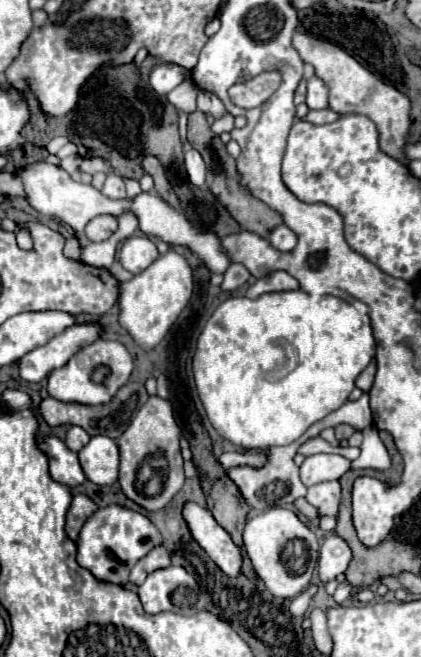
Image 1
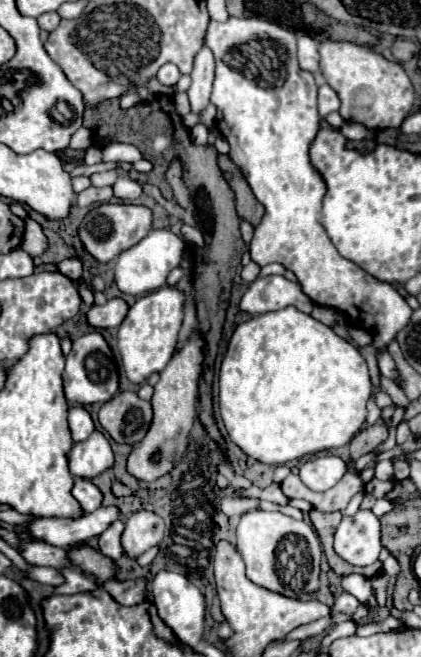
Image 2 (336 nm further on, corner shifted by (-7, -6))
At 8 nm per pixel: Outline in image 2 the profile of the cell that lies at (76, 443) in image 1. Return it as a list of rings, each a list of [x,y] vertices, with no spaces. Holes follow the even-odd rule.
[[[71,407],[69,409],[69,429],[71,429],[73,441],[79,443],[79,441],[85,441],[95,431],[95,423],[83,407]]]

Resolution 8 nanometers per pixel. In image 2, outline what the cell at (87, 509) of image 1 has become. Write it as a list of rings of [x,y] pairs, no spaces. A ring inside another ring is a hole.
[[[113,521],[107,531],[103,531],[99,535],[99,551],[107,557],[111,557],[113,561],[119,561],[123,557],[123,551],[121,551],[121,543],[119,543],[119,537],[121,537],[121,531],[123,531],[123,523],[121,521]]]

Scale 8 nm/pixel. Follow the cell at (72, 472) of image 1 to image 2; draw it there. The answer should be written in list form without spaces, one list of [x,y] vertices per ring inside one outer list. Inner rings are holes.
[[[75,477],[73,497],[81,503],[81,507],[83,507],[85,513],[97,511],[101,507],[101,501],[103,501],[101,491],[89,479],[83,479],[83,477]]]

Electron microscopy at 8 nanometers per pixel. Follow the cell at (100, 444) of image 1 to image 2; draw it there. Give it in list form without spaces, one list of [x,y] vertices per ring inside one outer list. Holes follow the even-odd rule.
[[[93,431],[87,441],[73,443],[67,457],[69,457],[69,471],[85,479],[101,475],[115,463],[113,449],[101,431]]]

